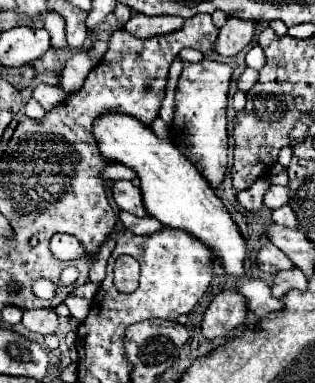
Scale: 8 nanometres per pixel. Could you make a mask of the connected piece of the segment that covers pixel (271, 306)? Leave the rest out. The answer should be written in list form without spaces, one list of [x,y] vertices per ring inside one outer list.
[[[106,111],[94,123],[94,137],[98,143],[100,157],[106,163],[120,163],[136,171],[140,179],[140,191],[144,209],[150,217],[158,219],[162,225],[184,229],[206,243],[216,257],[222,257],[222,267],[226,273],[238,277],[238,291],[246,297],[248,309],[258,317],[268,317],[272,311],[282,309],[282,301],[270,295],[270,287],[262,279],[248,277],[242,269],[246,255],[246,241],[238,233],[230,213],[224,209],[222,201],[208,185],[208,181],[198,173],[198,169],[190,163],[186,155],[168,139],[158,139],[154,131],[140,123],[138,119],[130,119],[128,115]]]

